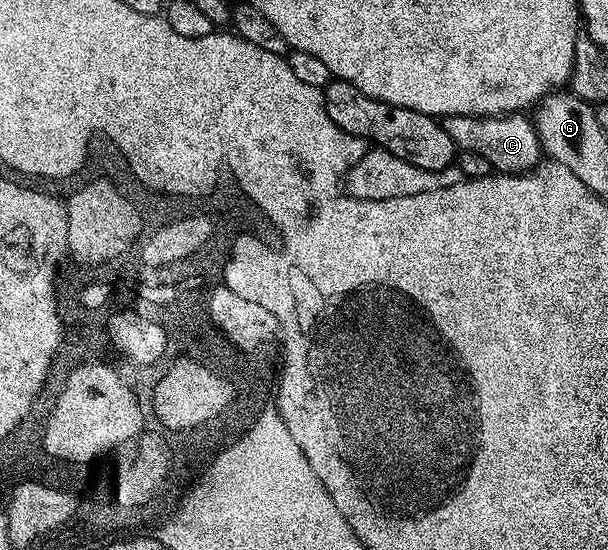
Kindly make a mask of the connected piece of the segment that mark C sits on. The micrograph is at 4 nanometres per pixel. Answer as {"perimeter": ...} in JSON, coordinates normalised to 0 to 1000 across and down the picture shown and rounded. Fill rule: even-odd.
{"perimeter":[[[839,207],[834,211],[735,211],[730,213],[729,224],[732,227],[732,235],[735,236],[735,244],[742,244],[742,251],[745,253],[745,260],[752,264],[753,271],[760,278],[763,276],[773,276],[778,284],[793,284],[794,289],[799,291],[801,296],[806,298],[806,307],[816,309],[819,315],[824,316],[868,316],[878,307],[885,304],[891,296],[893,291],[893,278],[890,275],[890,255],[887,249],[883,249],[883,236],[878,225],[878,220],[875,216],[868,218],[868,209],[863,207]]]}

